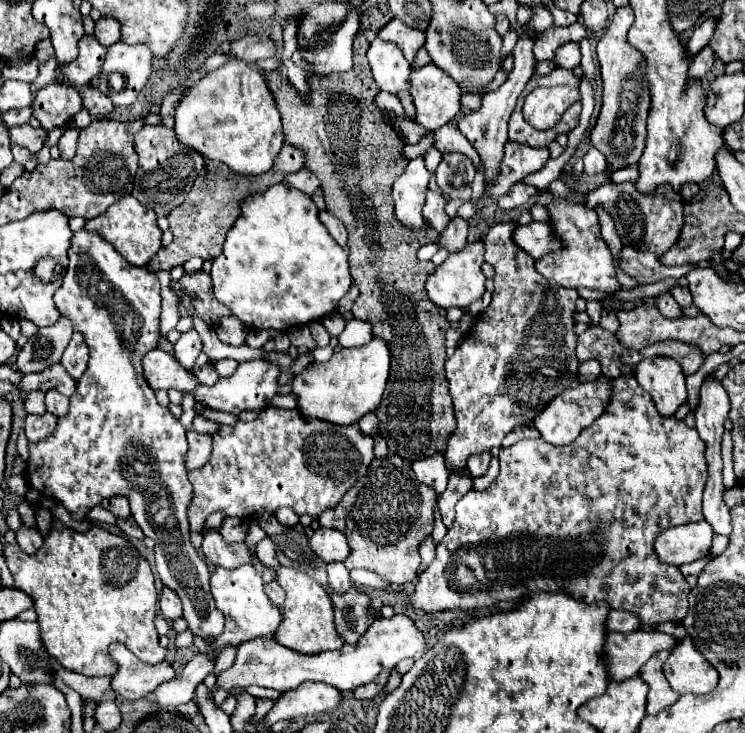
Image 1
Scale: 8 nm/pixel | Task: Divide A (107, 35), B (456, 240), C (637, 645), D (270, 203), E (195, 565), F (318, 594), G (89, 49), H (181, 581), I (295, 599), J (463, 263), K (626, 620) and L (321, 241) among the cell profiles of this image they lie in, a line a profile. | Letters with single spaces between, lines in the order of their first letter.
A
B
C
D L
E H
F I
G
J
K

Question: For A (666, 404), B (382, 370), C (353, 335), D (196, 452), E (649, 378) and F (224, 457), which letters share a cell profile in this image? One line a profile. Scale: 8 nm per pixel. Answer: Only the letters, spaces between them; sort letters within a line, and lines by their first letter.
A E
B
C
D
F

